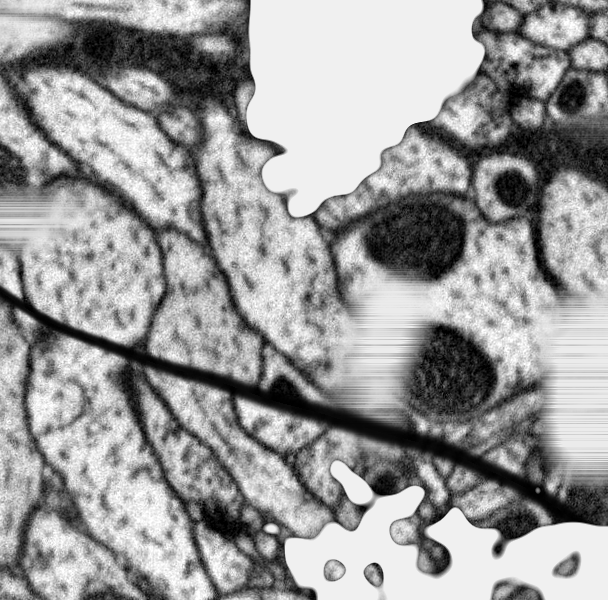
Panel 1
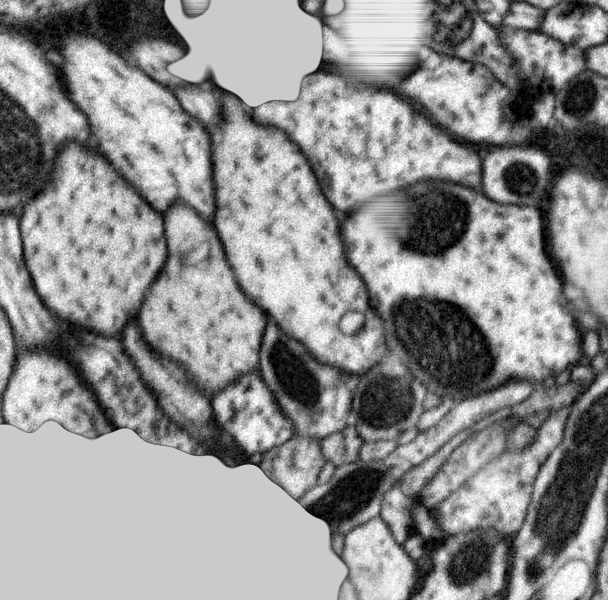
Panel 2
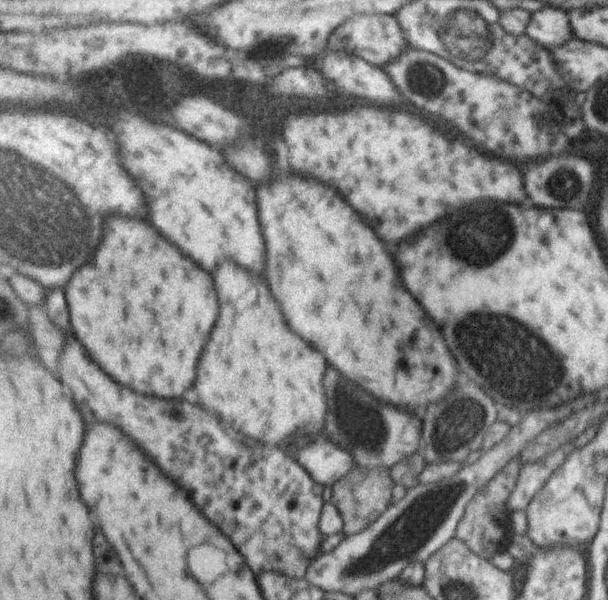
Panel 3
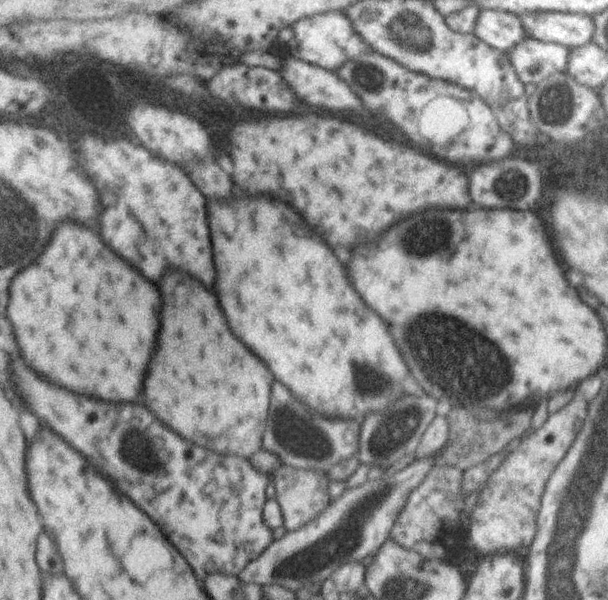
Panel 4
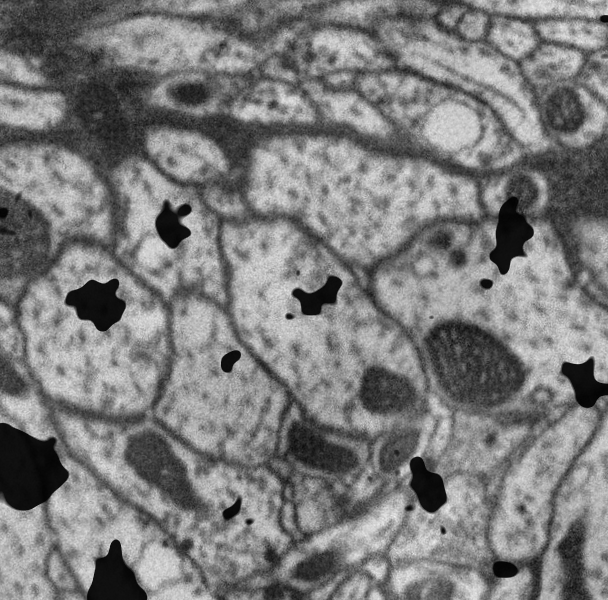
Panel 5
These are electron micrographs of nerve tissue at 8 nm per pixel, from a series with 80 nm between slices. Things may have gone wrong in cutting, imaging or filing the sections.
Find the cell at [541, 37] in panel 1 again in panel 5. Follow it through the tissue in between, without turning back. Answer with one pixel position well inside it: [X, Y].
[587, 35]

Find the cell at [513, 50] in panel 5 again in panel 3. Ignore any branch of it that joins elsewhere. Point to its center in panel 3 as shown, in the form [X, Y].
[552, 28]

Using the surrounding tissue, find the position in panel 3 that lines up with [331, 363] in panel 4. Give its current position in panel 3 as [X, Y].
[390, 366]

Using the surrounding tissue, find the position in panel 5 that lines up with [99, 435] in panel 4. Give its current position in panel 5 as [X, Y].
[109, 442]

